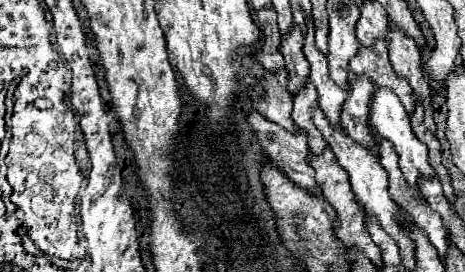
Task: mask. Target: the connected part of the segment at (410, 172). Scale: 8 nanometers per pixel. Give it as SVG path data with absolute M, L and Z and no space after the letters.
M382 87L382 89L374 91L370 123L374 125L374 129L376 129L376 133L380 137L388 139L394 145L394 149L396 149L396 153L400 157L400 169L402 169L404 179L406 179L410 189L418 191L418 181L420 179L432 179L434 177L434 169L428 163L428 147L422 141L416 139L416 135L410 129L410 117L406 115L406 111L404 111L400 99L396 97L396 93L392 93L388 87Z

